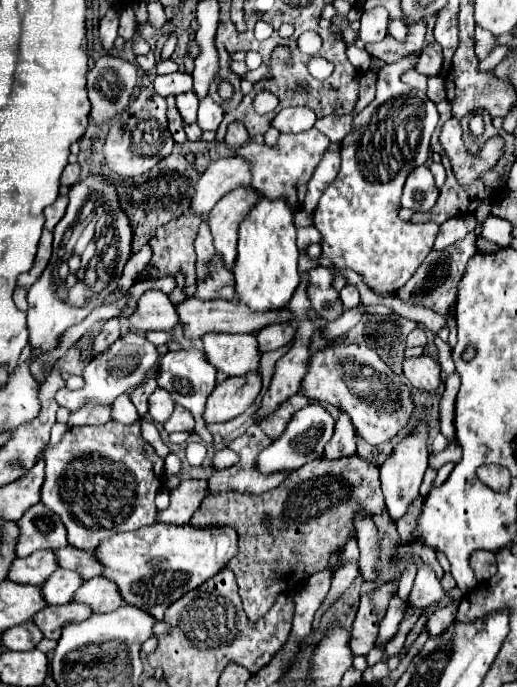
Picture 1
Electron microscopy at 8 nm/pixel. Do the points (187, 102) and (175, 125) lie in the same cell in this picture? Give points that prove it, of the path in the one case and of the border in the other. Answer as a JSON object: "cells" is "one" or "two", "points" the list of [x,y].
{"cells":"two","points":[[176,97],[176,105],[185,126]]}

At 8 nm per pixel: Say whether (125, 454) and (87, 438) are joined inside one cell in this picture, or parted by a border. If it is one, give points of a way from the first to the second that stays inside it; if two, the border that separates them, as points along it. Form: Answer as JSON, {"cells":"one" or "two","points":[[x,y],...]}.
{"cells":"one","points":[[105,450]]}

